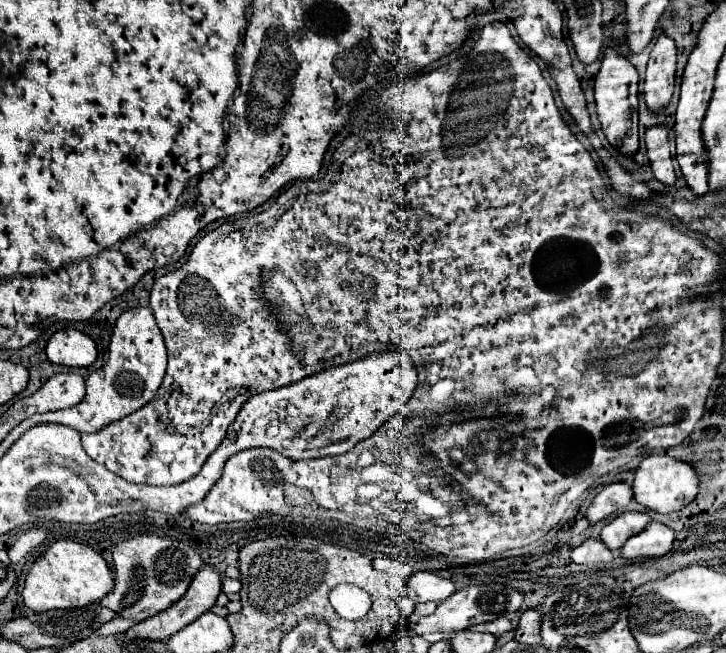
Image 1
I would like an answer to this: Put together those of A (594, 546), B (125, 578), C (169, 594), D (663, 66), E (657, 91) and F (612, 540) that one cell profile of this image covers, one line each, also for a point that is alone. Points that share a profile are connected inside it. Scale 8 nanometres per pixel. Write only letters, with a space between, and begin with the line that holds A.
A
B C
D E
F

